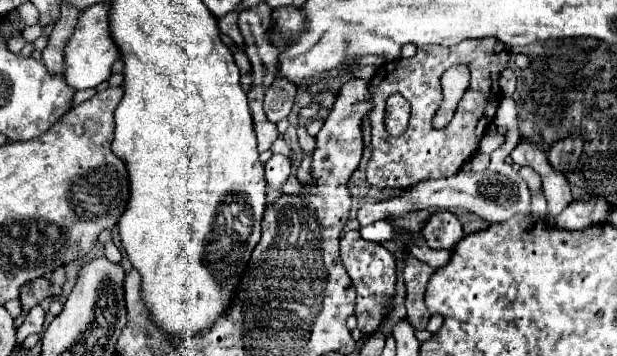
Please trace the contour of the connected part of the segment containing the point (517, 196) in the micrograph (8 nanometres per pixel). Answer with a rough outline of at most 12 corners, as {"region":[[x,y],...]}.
{"region":[[504,162],[418,182],[364,204],[360,226],[428,206],[466,208],[490,224],[530,214],[530,192]]}

